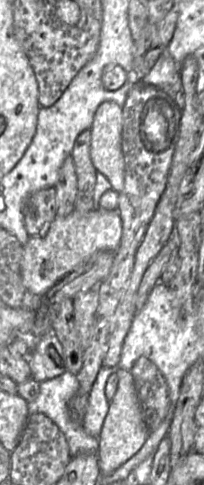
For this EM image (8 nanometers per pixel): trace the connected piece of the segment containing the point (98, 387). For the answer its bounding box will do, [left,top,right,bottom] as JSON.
[82,366,117,438]

